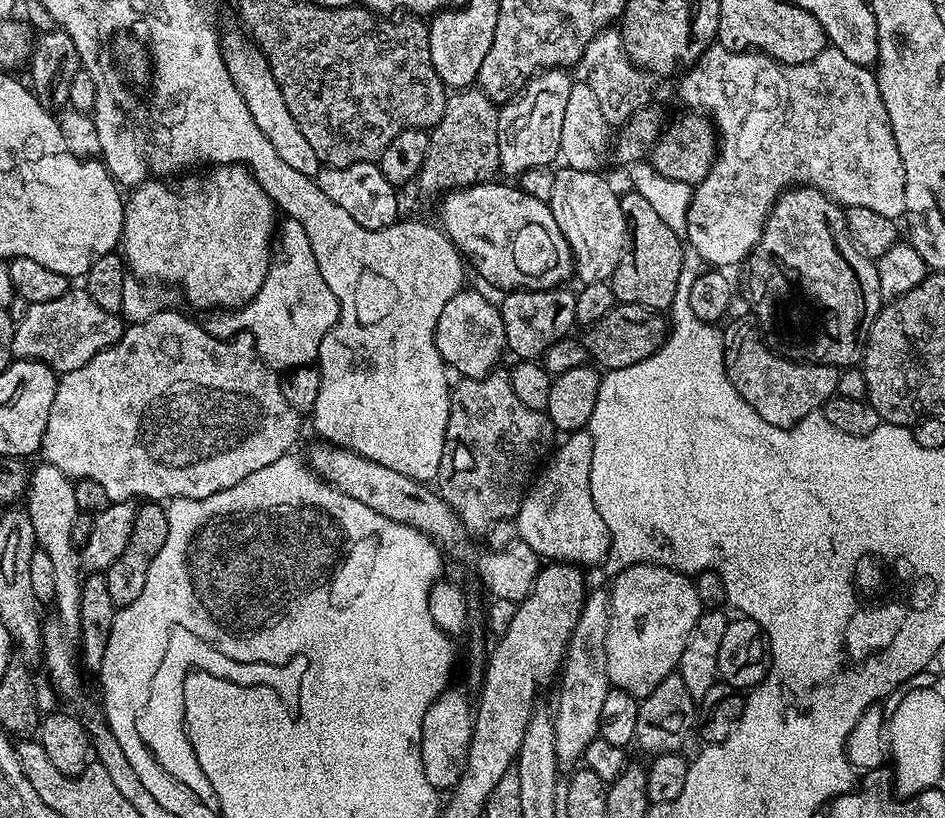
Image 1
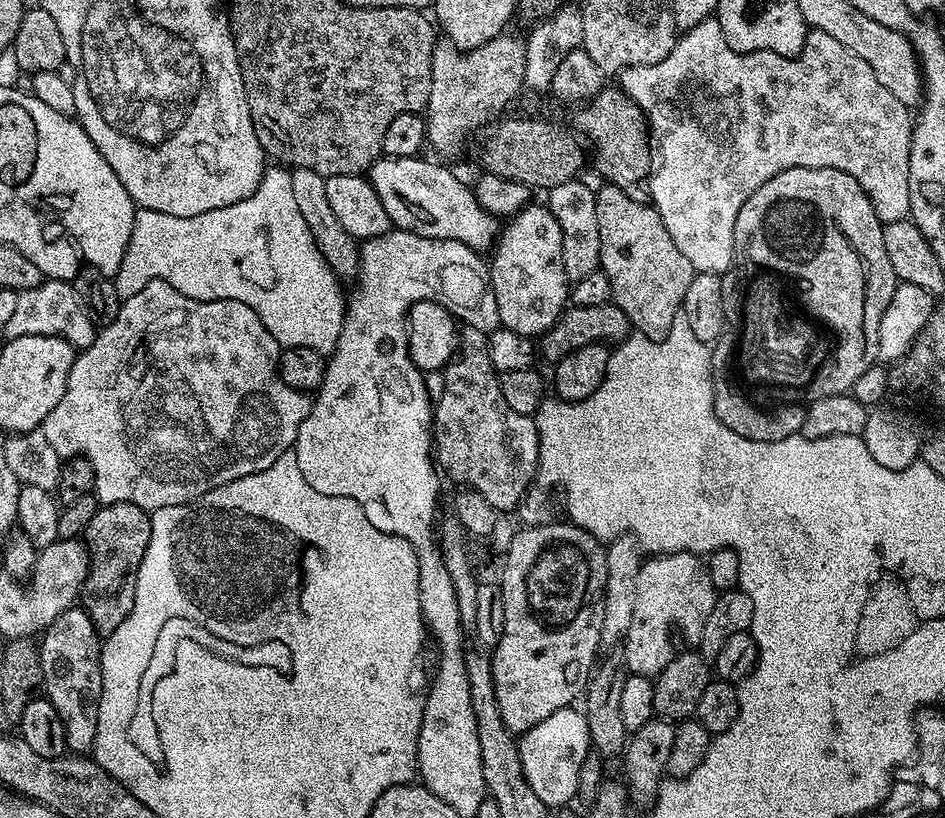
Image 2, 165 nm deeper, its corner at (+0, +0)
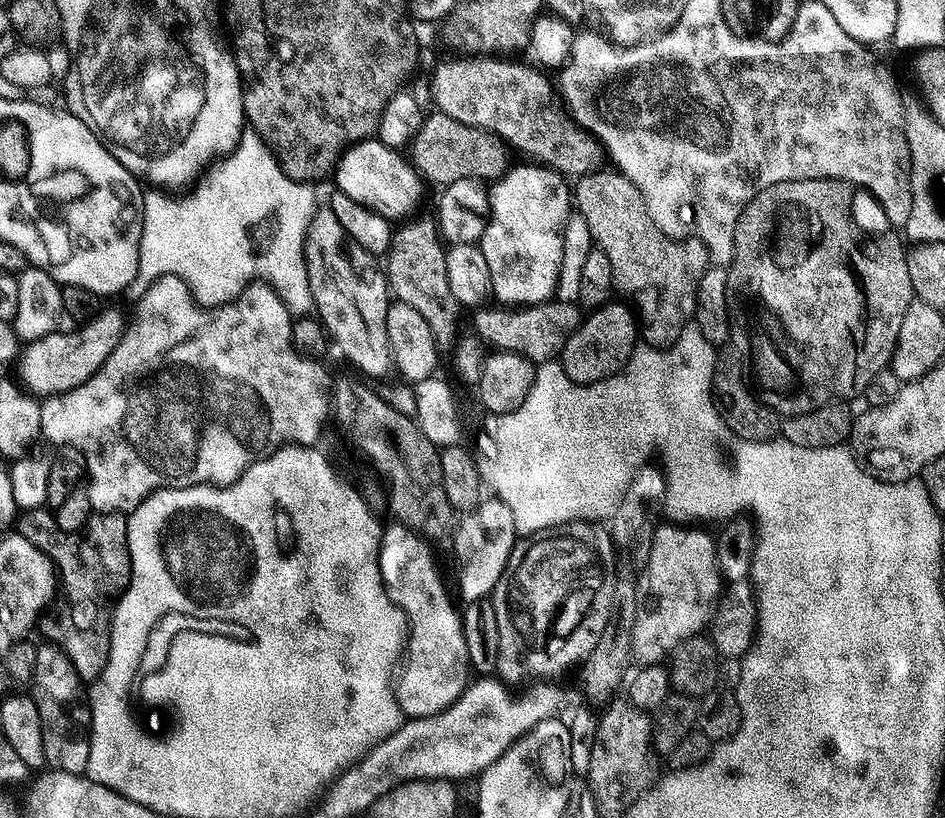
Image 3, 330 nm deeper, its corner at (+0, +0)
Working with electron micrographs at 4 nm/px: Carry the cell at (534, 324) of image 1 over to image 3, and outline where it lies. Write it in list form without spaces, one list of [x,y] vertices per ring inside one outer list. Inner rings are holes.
[[[520,162],[517,168],[509,167],[500,179],[491,185],[488,194],[488,214],[484,225],[484,232],[480,235],[478,247],[482,254],[486,254],[486,267],[490,269],[490,282],[492,283],[492,296],[504,306],[527,306],[530,304],[546,304],[555,297],[558,286],[558,270],[562,270],[562,242],[564,241],[564,231],[568,226],[568,219],[574,214],[574,192],[569,181],[552,168],[546,168],[531,162]]]

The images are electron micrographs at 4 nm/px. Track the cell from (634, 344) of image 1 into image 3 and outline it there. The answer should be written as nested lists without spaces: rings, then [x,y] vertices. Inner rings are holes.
[[[553,299],[546,304],[530,304],[513,308],[508,306],[488,307],[481,307],[477,311],[481,312],[472,320],[473,326],[476,327],[475,335],[489,349],[513,352],[532,361],[533,365],[557,359],[560,351],[566,346],[570,334],[574,334],[574,330],[580,327],[582,319],[581,309],[576,304],[564,304],[558,299]]]

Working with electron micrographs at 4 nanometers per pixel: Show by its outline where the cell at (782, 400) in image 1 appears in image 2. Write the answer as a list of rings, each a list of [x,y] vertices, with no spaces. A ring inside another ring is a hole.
[[[725,334],[716,341],[710,352],[710,375],[712,378],[712,393],[714,394],[714,414],[722,426],[734,430],[742,438],[750,438],[754,442],[778,442],[782,438],[800,435],[805,409],[799,403],[788,404],[785,408],[772,408],[767,412],[764,408],[755,408],[742,393],[736,389],[732,381],[732,372],[728,363],[734,360],[734,340]]]

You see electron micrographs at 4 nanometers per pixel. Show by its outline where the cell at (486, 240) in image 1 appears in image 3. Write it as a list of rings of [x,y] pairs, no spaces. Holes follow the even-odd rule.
[[[375,138],[363,140],[353,148],[346,149],[334,169],[335,191],[346,194],[346,198],[352,198],[354,202],[382,214],[387,220],[403,221],[415,211],[414,204],[423,194],[425,185],[420,173],[405,157],[403,160],[400,156],[403,155],[397,149],[386,146]]]

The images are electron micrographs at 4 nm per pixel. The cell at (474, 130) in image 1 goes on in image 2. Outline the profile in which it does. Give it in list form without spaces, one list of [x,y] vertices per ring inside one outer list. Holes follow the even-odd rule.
[[[508,35],[495,36],[486,42],[486,46],[478,46],[469,52],[447,42],[437,43],[433,51],[432,87],[426,107],[427,143],[431,147],[433,144],[442,155],[458,155],[479,128],[487,129],[501,119],[500,112],[506,111],[508,103],[525,87],[527,46],[520,36]]]

